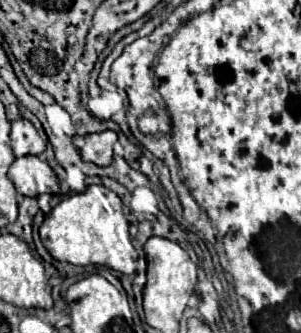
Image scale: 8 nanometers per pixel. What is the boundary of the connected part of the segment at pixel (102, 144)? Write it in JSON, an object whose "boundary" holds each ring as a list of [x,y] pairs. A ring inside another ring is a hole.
{"boundary":[[[111,130],[85,136],[85,146],[81,148],[83,162],[93,162],[97,166],[109,166],[113,162],[113,144],[117,134]]]}

